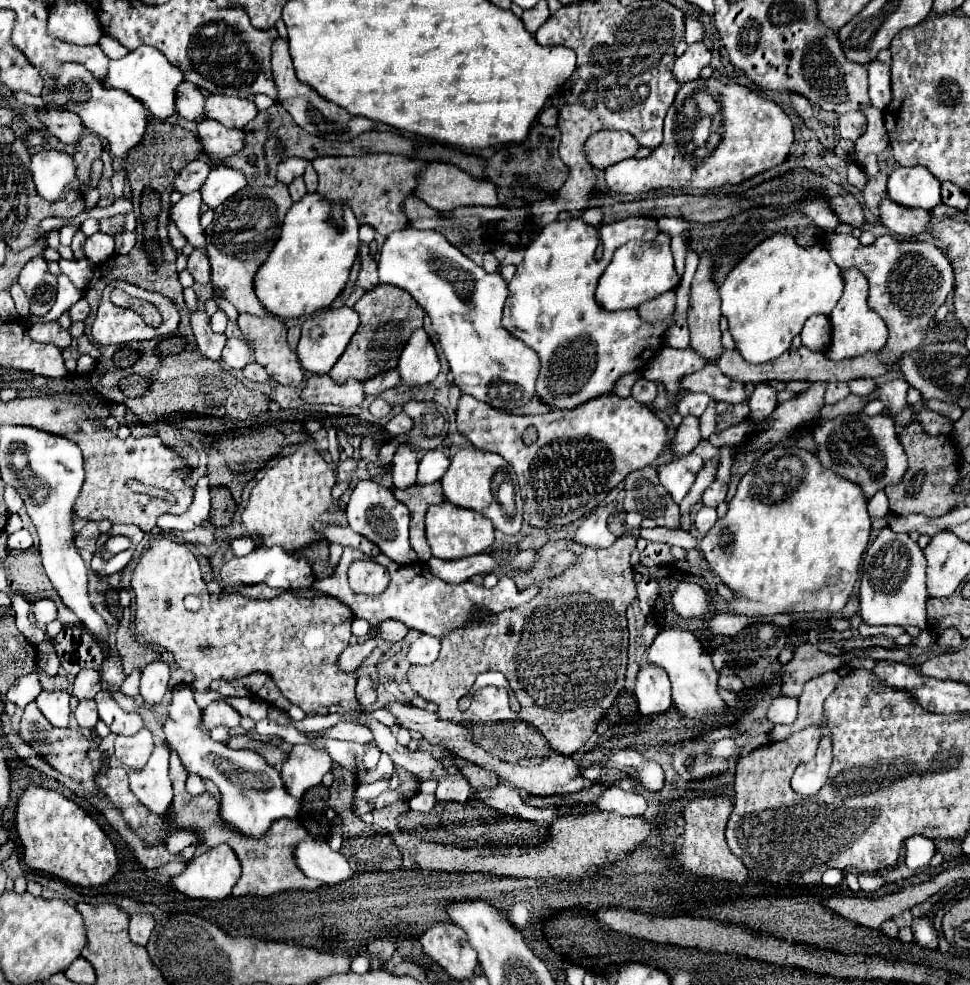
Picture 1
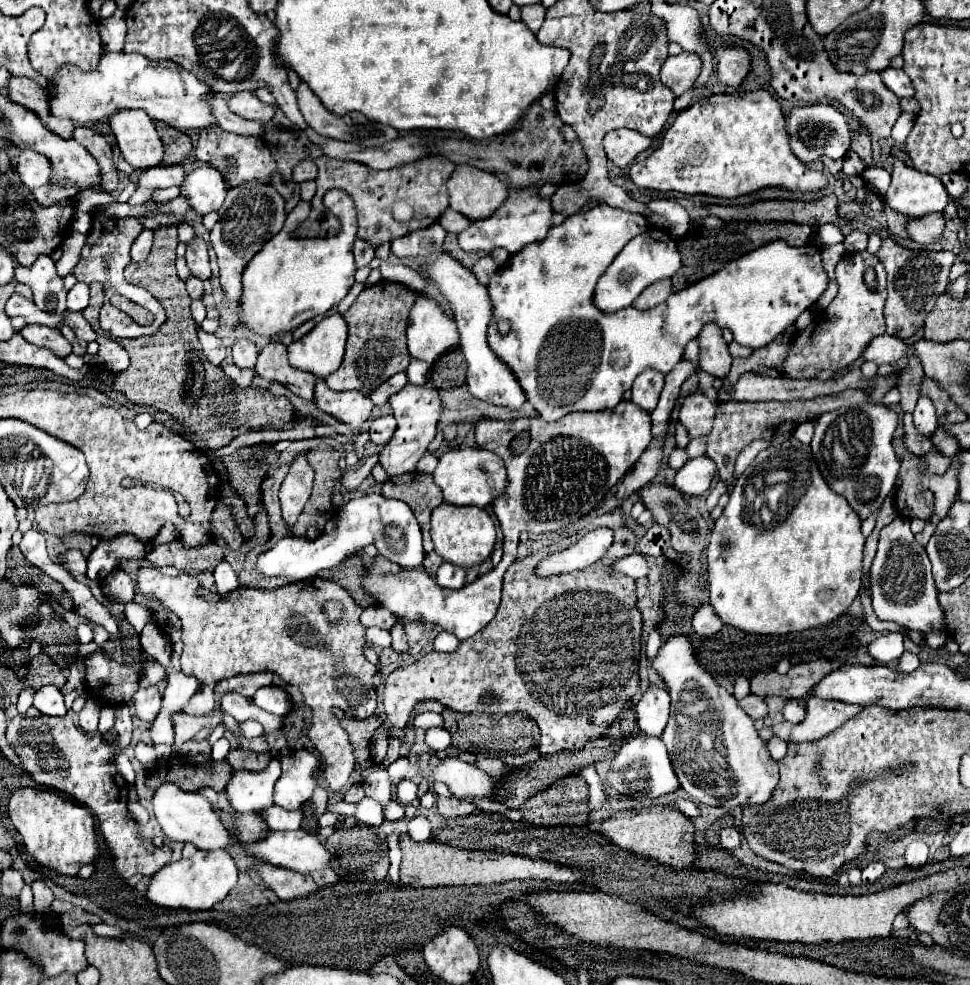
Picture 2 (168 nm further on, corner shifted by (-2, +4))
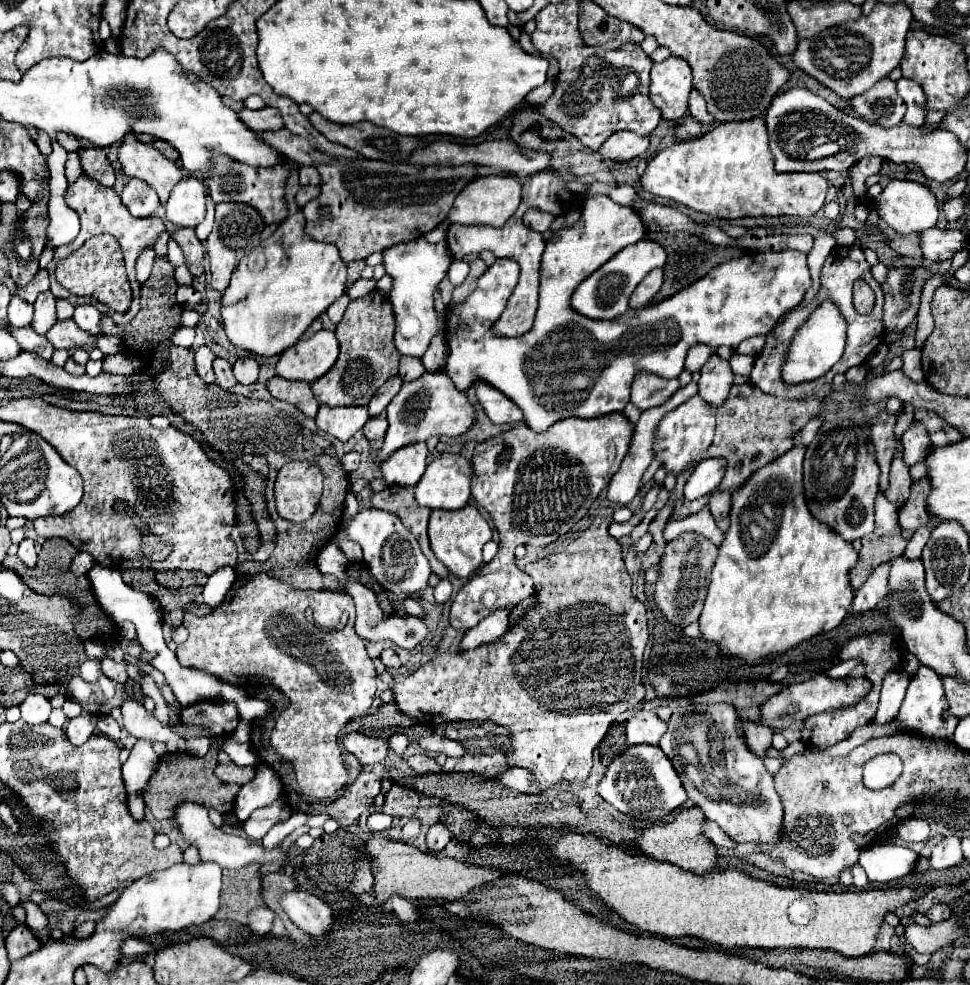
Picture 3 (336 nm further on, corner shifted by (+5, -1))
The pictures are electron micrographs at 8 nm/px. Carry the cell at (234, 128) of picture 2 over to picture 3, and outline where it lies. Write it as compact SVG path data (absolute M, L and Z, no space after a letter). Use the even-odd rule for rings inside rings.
M288 130L258 132L258 138L274 146L276 152L296 160L300 166L308 164L320 172L320 196L310 200L302 212L306 218L306 234L314 240L336 244L344 262L366 260L374 252L384 252L400 242L416 240L434 230L450 212L458 190L478 176L476 166L410 166L378 160L346 160L328 158L314 150L304 138ZM320 206L330 206L330 218L318 214Z

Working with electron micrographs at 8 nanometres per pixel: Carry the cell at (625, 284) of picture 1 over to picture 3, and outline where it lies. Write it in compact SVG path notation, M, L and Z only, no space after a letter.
M642 238L636 244L626 246L576 288L576 292L572 294L572 308L580 312L582 316L588 316L594 320L612 320L624 314L628 310L628 300L634 288L644 280L648 272L656 268L664 268L666 258L668 258L666 250L658 242L648 240L648 238Z

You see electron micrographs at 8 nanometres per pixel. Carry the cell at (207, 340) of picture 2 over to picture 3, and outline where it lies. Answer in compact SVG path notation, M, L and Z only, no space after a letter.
M200 346L198 350L196 350L196 372L198 372L198 376L206 382L206 384L210 384L210 382L214 382L214 372L212 372L212 362L214 362L214 352L208 348L208 346Z

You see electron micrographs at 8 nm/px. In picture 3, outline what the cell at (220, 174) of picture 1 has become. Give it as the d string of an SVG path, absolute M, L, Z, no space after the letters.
M190 176L182 178L170 192L166 208L166 218L182 228L198 226L206 216L206 186L202 180Z

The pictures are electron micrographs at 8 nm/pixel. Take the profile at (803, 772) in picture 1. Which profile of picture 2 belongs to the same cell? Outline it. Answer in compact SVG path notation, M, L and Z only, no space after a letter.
M807 697L807 715L805 719L793 727L791 741L817 741L831 731L835 731L839 725L855 717L855 713L861 713L863 707L859 705L847 705L839 701L825 701L817 697Z

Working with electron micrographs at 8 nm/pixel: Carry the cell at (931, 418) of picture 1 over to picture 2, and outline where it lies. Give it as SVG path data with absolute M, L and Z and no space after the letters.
M911 413L903 415L903 429L905 429L905 447L907 451L911 451L913 455L923 455L931 449L931 439L929 437L921 437L913 425L913 417Z

